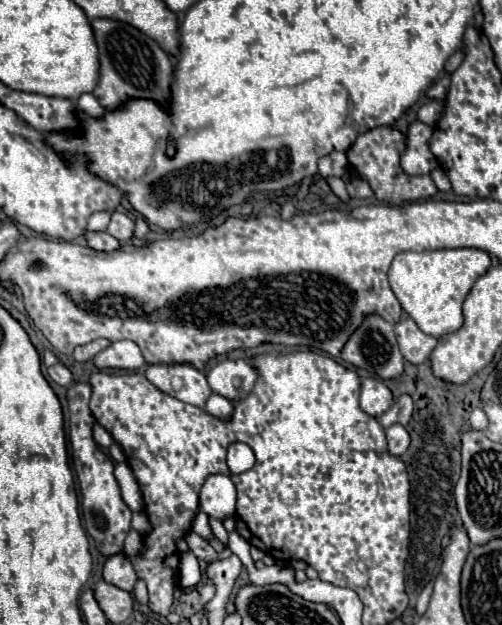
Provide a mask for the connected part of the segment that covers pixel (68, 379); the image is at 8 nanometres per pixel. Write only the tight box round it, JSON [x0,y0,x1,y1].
[48,364,72,386]

